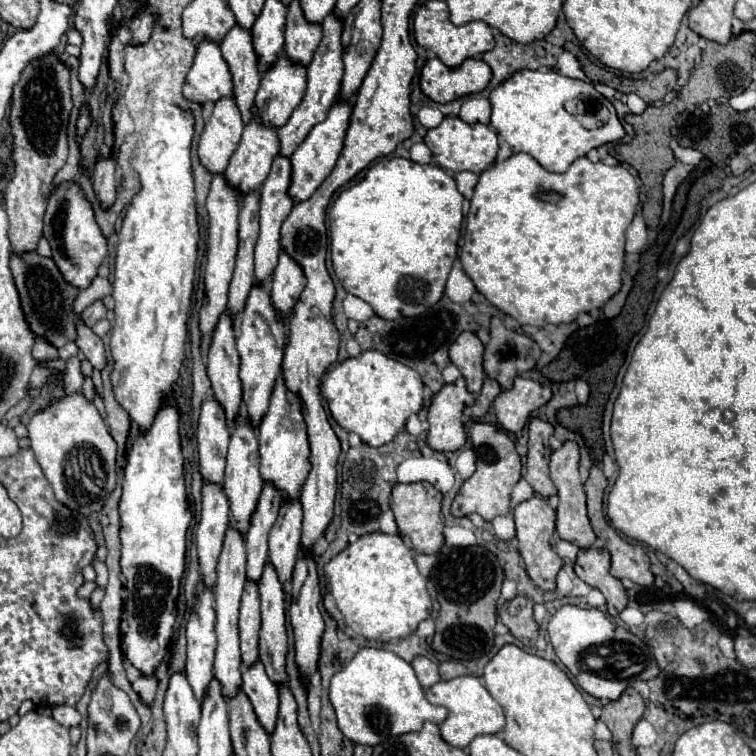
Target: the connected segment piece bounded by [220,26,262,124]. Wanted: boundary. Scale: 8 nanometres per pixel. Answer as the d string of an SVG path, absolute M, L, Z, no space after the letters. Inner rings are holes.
M234 26L224 40L220 42L222 56L230 68L232 82L234 82L234 102L242 114L242 122L248 124L252 120L252 104L254 96L260 88L260 68L258 58L252 48L250 32Z

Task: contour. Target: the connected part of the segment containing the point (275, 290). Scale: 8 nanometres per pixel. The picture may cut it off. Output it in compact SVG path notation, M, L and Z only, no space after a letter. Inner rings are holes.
M282 252L280 262L272 274L272 288L270 288L272 306L282 318L290 316L302 290L304 290L302 268L288 254Z

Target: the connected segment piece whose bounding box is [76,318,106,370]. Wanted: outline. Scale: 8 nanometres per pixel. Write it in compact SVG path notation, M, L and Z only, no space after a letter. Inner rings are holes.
M82 318L76 320L76 346L84 352L84 356L90 360L90 364L98 370L104 368L106 364L106 356L104 356L104 344L100 340L98 334L92 332L92 328L88 328L84 324Z

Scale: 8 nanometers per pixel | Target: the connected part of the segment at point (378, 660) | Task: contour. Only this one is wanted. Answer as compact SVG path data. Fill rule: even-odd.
M362 648L340 672L332 676L330 702L336 712L338 728L354 744L376 746L390 736L418 732L426 720L440 724L448 710L426 700L412 666L390 650Z

